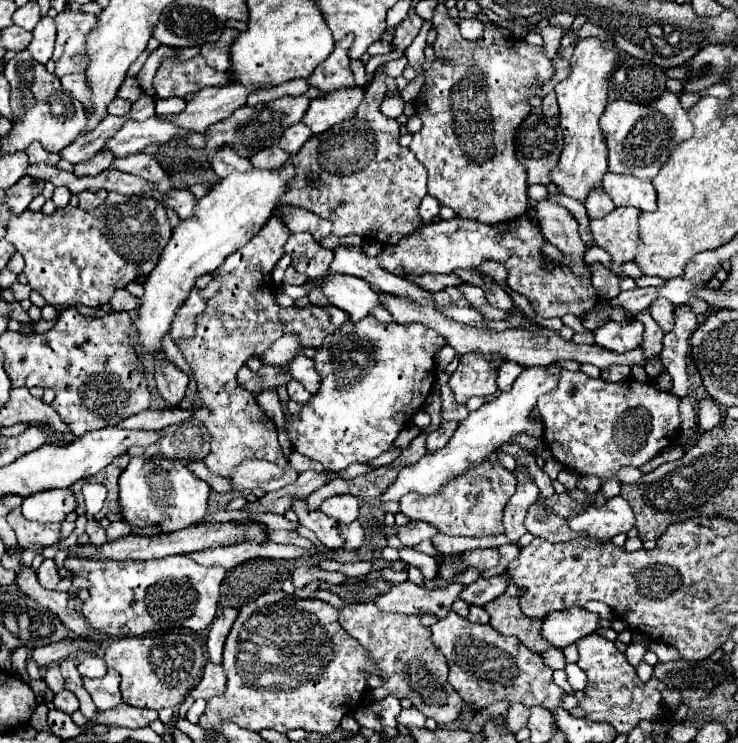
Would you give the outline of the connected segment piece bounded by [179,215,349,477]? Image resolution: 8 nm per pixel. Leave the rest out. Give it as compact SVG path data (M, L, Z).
M273 215L265 227L259 231L259 235L255 235L245 247L241 247L239 251L235 251L233 255L229 255L225 259L225 281L221 281L221 289L215 297L211 297L207 301L207 309L205 313L201 313L197 317L197 331L195 337L191 341L179 343L179 349L183 351L189 367L193 369L195 377L197 377L198 403L184 397L179 406L182 409L195 408L193 417L199 420L213 435L211 439L211 451L209 455L203 459L205 465L211 469L211 473L221 475L221 477L231 477L235 467L239 467L245 459L265 459L271 461L279 467L287 467L287 459L281 451L281 445L277 441L277 429L273 425L271 419L267 419L267 415L263 413L263 409L259 407L257 399L253 397L253 393L249 395L249 391L237 381L237 371L247 365L247 361L251 357L261 359L265 355L265 351L269 349L269 345L273 341L277 341L281 335L285 333L293 333L301 339L301 343L323 343L323 339L335 331L341 329L343 323L349 321L349 315L333 305L329 307L317 307L317 305L309 305L309 307L281 307L275 303L275 287L273 287L273 277L271 271L275 269L277 261L283 257L283 245L285 239L289 237L289 229Z

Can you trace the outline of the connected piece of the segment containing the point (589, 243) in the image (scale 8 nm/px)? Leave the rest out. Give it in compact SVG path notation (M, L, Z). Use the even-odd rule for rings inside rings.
M548 194L547 199L564 206L575 217L575 219L579 223L579 233L581 239L585 243L587 248L590 248L595 245L595 241L593 241L593 238L589 233L589 217L587 215L587 210L584 204L562 194L559 195Z

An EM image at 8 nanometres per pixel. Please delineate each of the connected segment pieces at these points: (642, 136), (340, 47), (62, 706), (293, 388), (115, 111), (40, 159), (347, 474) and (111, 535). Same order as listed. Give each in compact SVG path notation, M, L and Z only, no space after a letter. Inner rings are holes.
M665 89L651 103L629 103L625 99L607 103L605 113L601 115L601 127L607 135L609 171L629 173L643 179L653 179L669 159L673 147L689 139L689 135L693 133L693 125L687 117L687 111L679 103L679 95L669 89Z
M347 35L345 39L335 43L335 51L325 59L325 63L317 65L313 75L307 79L311 87L317 87L325 93L337 91L341 87L355 87L347 57L347 49L351 47L351 43L353 43L353 35Z
M63 689L61 693L55 695L53 705L55 705L55 709L59 709L59 711L63 711L63 713L69 713L69 715L71 715L73 711L79 709L79 701L77 701L77 697L75 697L71 691L67 691L67 689Z
M293 381L293 383L289 383L289 387L287 387L287 391L289 391L289 397L293 399L293 401L299 401L299 403L307 403L313 395L299 383L299 381Z
M115 97L115 99L109 103L107 111L109 111L109 115L125 115L125 111L129 111L129 107L131 107L129 101Z
M31 143L25 151L27 151L31 163L49 163L49 165L57 165L59 159L61 159L57 153L45 151L45 149L41 147L41 143Z
M355 463L355 465L349 465L345 471L341 471L341 477L345 477L345 479L355 479L355 477L364 475L372 470L373 469L366 464Z
M122 521L112 522L106 529L107 541L115 541L119 537L125 537L131 533L133 527Z

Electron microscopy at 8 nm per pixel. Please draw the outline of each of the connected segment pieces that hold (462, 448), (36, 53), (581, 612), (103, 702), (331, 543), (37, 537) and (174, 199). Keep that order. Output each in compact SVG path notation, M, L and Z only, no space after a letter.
M525 367L523 375L517 377L517 381L513 383L513 389L509 393L501 393L497 399L493 399L491 403L483 405L481 409L469 413L469 417L459 423L459 429L455 431L455 435L451 437L447 447L443 447L441 451L435 451L431 455L423 455L415 465L399 471L397 481L391 483L385 489L385 493L381 493L377 497L363 497L361 509L367 511L373 507L373 503L389 503L389 501L399 503L401 497L411 491L419 493L419 495L433 495L443 485L447 485L449 481L453 481L455 477L465 473L467 469L477 467L483 461L487 461L487 457L493 451L497 451L503 443L507 443L511 437L521 435L521 433L527 433L529 437L541 437L543 423L529 419L529 413L535 407L541 393L549 393L549 391L553 391L553 387L557 387L557 371L559 371L559 367L555 367L551 371L545 371L543 367Z
M47 15L33 29L33 41L27 47L29 53L33 55L33 59L37 59L39 63L47 63L51 59L51 53L53 53L55 37L57 37L55 21Z
M573 605L563 611L553 611L543 619L541 635L553 647L567 647L599 629L599 615L589 613L585 607Z
M107 669L107 675L101 679L83 679L83 685L99 711L111 711L121 703L119 675L113 669Z
M295 501L293 511L297 513L299 523L305 525L307 529L311 529L325 547L337 549L337 547L345 545L343 537L339 535L337 523L333 523L333 519L329 519L327 515L321 515L321 511L309 511L305 507L305 501Z
M15 509L7 515L9 525L13 527L13 531L17 533L17 541L21 547L29 547L29 545L49 545L49 543L57 543L59 541L59 523L33 523L33 521L25 521L25 517L21 515L21 509Z
M171 189L167 195L165 195L165 201L163 201L165 207L171 207L177 211L177 215L181 219L191 219L195 215L195 205L197 205L197 199L195 195L189 191L189 189Z

